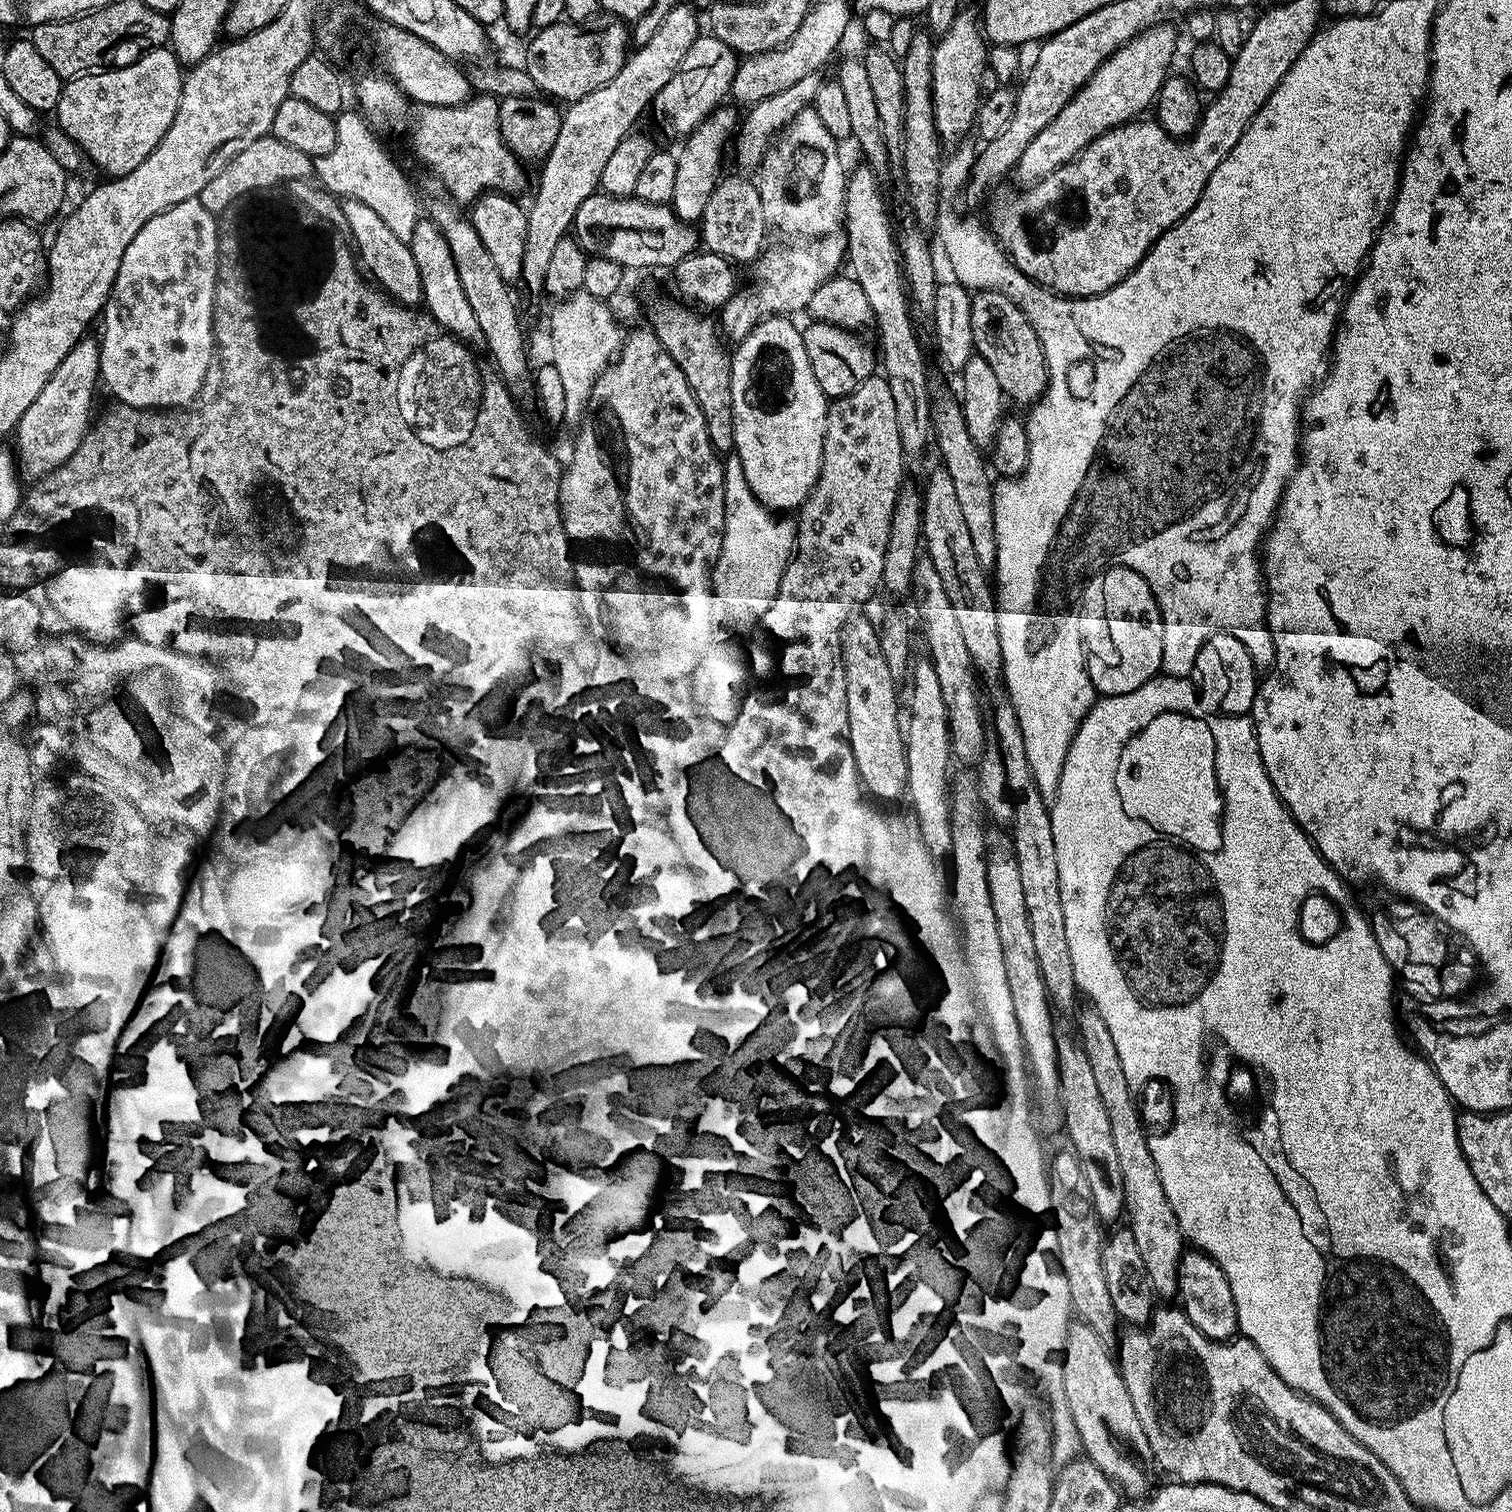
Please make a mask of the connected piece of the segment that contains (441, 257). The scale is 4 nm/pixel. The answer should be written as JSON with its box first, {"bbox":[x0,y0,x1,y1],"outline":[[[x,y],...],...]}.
{"bbox":[410,218,484,346],"outline":[[[421,218],[416,223],[410,247],[414,254],[414,262],[418,262],[422,304],[423,307],[428,307],[425,308],[427,315],[431,316],[447,335],[469,346],[475,346],[476,343],[479,345],[484,335],[478,326],[478,318],[474,318],[474,310],[470,310],[470,302],[466,302],[466,293],[462,290],[462,282],[458,278],[458,270],[450,254],[450,246],[431,219]]]}

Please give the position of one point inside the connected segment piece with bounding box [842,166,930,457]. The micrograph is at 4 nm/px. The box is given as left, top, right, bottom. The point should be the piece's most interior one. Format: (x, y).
(873, 259)

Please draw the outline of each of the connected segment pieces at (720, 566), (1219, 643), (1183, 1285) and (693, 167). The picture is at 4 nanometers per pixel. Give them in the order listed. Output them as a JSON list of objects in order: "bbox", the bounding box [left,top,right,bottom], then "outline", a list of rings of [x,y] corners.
[{"bbox":[712,460,796,628],"outline":[[[734,460],[730,462],[724,464],[724,537],[720,557],[712,569],[712,591],[716,594],[719,615],[740,628],[748,628],[751,624],[752,627],[759,625],[778,594],[782,574],[796,546],[796,526],[791,519],[788,521],[788,518],[781,518],[765,508],[748,488],[739,463]]]},{"bbox":[1191,632,1259,715],"outline":[[[1216,632],[1201,646],[1191,679],[1197,693],[1197,704],[1208,715],[1247,715],[1253,706],[1259,687],[1258,670],[1249,651],[1240,639],[1225,632]]]},{"bbox":[1176,1250,1238,1342],"outline":[[[1199,1250],[1185,1251],[1180,1258],[1176,1287],[1182,1311],[1188,1315],[1190,1322],[1194,1322],[1194,1326],[1198,1326],[1202,1335],[1221,1342],[1227,1342],[1237,1335],[1238,1306],[1234,1306],[1234,1293],[1230,1291],[1230,1282],[1216,1260]]]},{"bbox":[670,106,738,222],"outline":[[[721,106],[693,132],[689,132],[683,141],[684,149],[676,156],[678,174],[674,174],[674,194],[670,207],[677,218],[683,222],[696,222],[701,219],[706,202],[709,201],[711,192],[715,189],[717,181],[721,179],[720,163],[724,160],[724,147],[729,147],[734,133],[738,128],[738,112],[735,107]]]}]

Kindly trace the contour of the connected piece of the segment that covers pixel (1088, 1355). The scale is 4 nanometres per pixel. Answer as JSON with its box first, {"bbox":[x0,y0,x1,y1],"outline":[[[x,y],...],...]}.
{"bbox":[1062,1324,1152,1500],"outline":[[[1069,1324],[1062,1353],[1066,1406],[1070,1406],[1070,1414],[1074,1414],[1083,1455],[1092,1460],[1121,1493],[1137,1500],[1145,1497],[1152,1488],[1145,1463],[1151,1459],[1152,1451],[1146,1442],[1142,1422],[1138,1422],[1134,1402],[1130,1402],[1130,1390],[1126,1390],[1119,1363],[1104,1344],[1107,1344],[1105,1337],[1094,1334],[1088,1324]]]}

